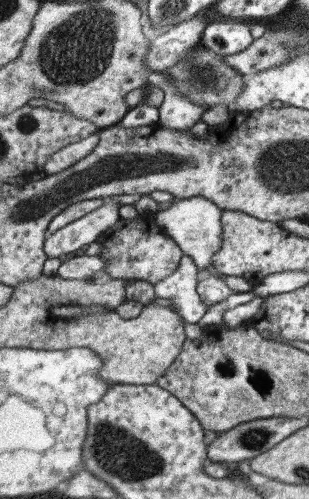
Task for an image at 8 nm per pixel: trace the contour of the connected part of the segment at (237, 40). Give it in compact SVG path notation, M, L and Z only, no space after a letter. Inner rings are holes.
M236 21L206 24L200 36L200 43L205 49L222 57L243 51L252 40L249 24Z

